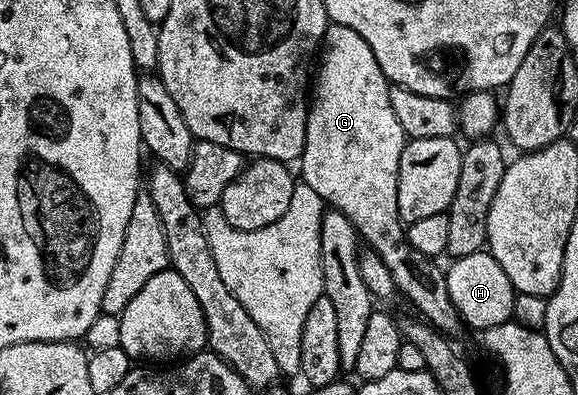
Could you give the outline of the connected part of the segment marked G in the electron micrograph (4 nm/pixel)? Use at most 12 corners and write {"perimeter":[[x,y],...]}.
{"perimeter":[[330,22],[301,181],[352,220],[434,330],[460,319],[406,241],[408,139],[360,32]]}

